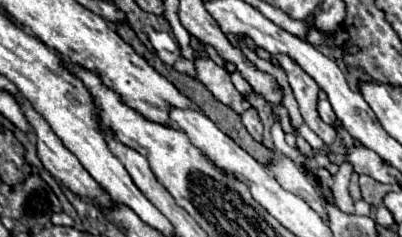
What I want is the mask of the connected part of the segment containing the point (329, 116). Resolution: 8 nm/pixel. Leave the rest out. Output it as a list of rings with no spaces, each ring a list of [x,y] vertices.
[[[318,100],[318,114],[326,124],[334,124],[336,122],[336,114],[332,112],[332,106],[328,104],[328,100]]]

